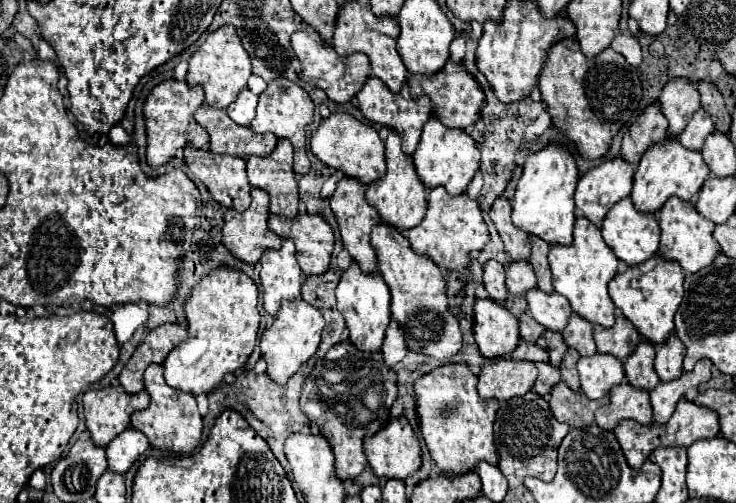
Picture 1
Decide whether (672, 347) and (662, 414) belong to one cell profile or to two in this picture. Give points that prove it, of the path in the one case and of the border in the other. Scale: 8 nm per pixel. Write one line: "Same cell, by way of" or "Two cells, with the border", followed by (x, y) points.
Two cells, with the border (660, 382), (675, 380), (675, 378), (679, 377), (684, 371)

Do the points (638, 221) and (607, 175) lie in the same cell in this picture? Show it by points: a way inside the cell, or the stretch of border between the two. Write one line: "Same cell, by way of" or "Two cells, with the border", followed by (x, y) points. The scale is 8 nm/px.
Two cells, with the border (600, 227), (602, 226), (603, 220), (605, 219), (607, 212), (617, 202), (619, 202), (619, 200), (622, 200), (624, 197), (630, 196)

